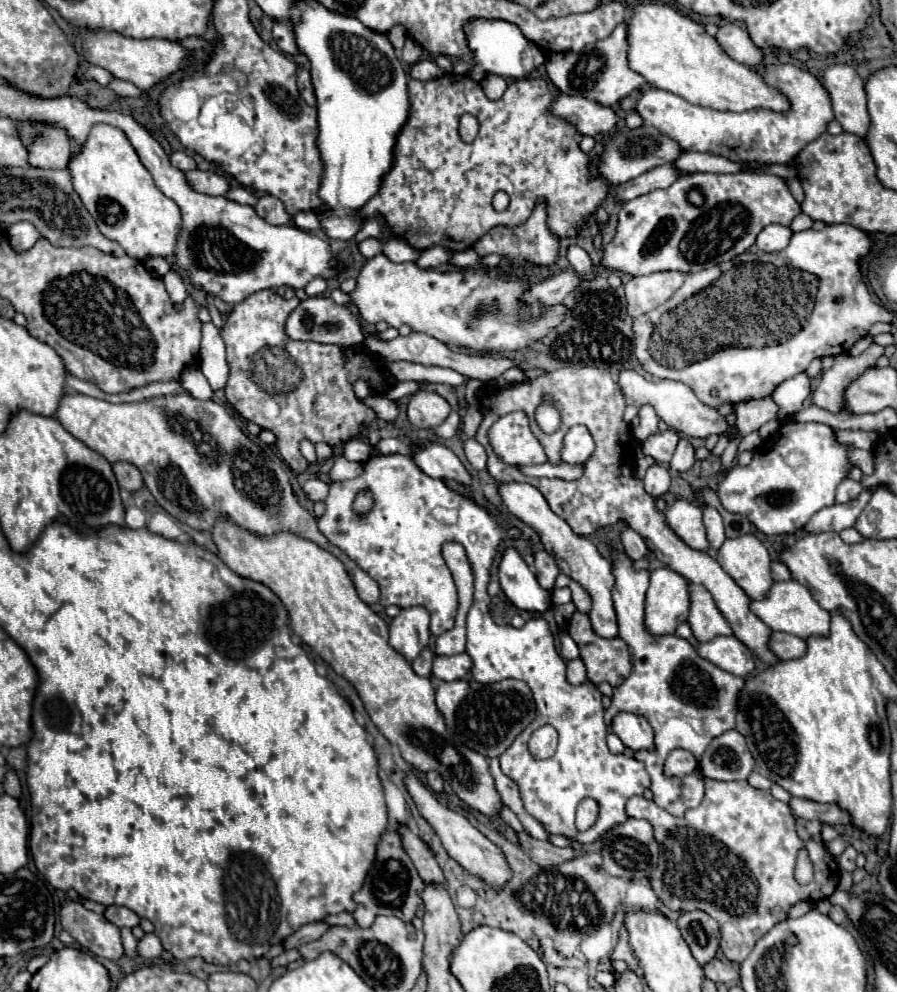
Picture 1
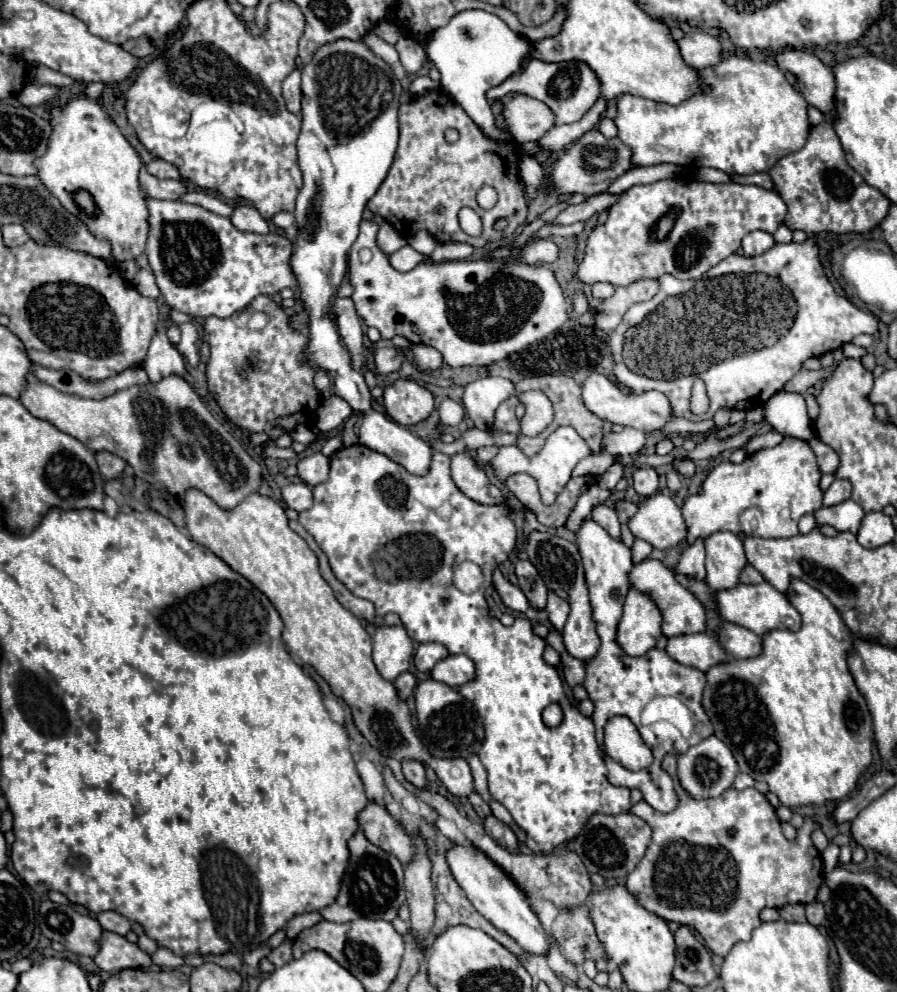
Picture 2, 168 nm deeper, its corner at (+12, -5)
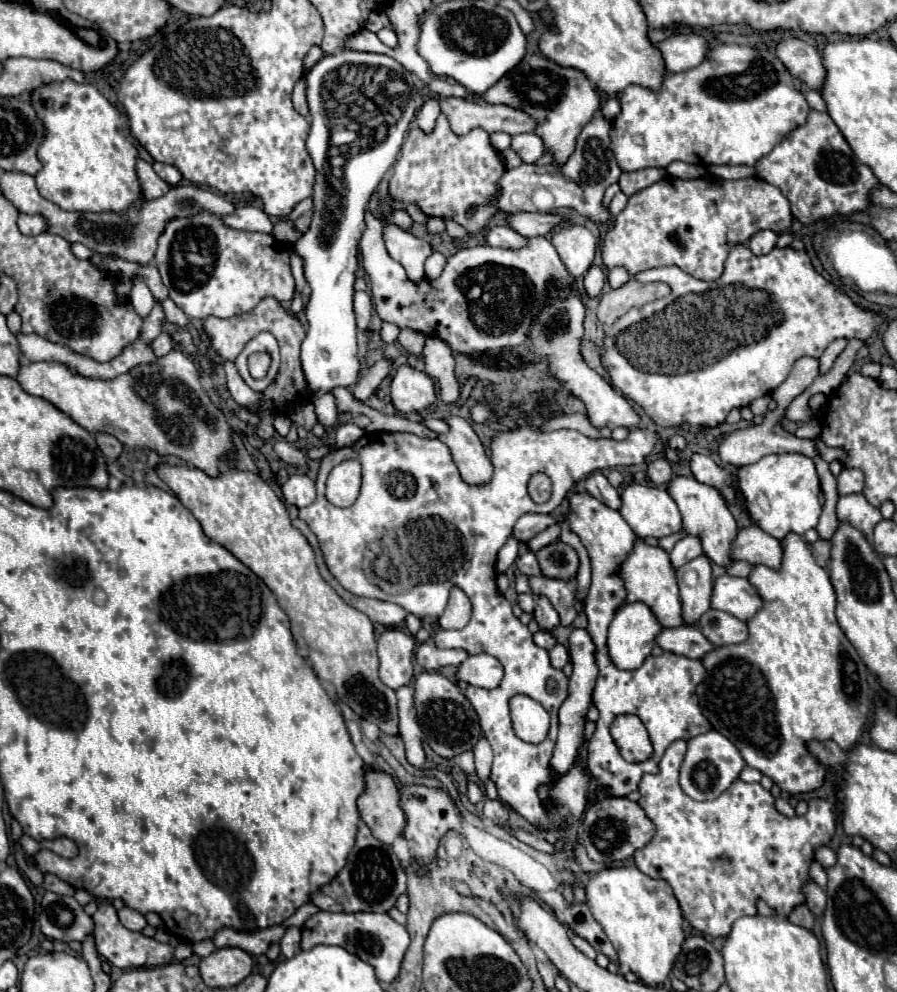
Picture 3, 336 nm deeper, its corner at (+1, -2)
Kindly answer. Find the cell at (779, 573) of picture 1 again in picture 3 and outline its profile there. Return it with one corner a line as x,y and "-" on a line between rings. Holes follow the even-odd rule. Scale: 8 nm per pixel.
731,561
727,567
725,567
725,571
727,571
727,575
733,575
733,577
747,577
747,573
751,573
751,563
747,563
747,561

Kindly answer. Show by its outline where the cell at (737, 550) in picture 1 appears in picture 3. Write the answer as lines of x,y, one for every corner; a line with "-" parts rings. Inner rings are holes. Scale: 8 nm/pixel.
675,477
667,483
667,493
673,497
673,501
679,505
681,509
681,515
683,515
683,527
679,533
673,533
673,535
667,535
663,539
659,539
659,547
663,547
665,551
671,551
673,545
687,537
687,535
693,535
693,537
699,537
701,539
701,545
703,545
703,553
707,557
711,557
711,561
715,561
717,565
727,565
727,561
731,561
731,557
727,557
727,549
731,547
731,537
735,537
737,533
737,523
733,519
733,515
729,513
727,509
727,503
725,499
719,495
717,489
709,487
709,485
703,485
699,481
695,481
693,477

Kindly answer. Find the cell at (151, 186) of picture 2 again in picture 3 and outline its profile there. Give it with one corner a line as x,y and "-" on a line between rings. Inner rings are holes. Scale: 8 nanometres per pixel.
139,159
137,161
137,177
139,177
139,183
141,183
141,197
143,199
155,199
155,197
161,197
163,193
167,193
167,189
171,189
163,179
157,177
157,173
153,171
151,163

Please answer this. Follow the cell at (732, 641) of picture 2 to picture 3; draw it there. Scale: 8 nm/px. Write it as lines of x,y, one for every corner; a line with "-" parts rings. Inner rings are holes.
709,609
701,615
701,633
715,647
719,647
719,645
731,645
743,641
743,637
747,637
747,627
741,619
725,611

